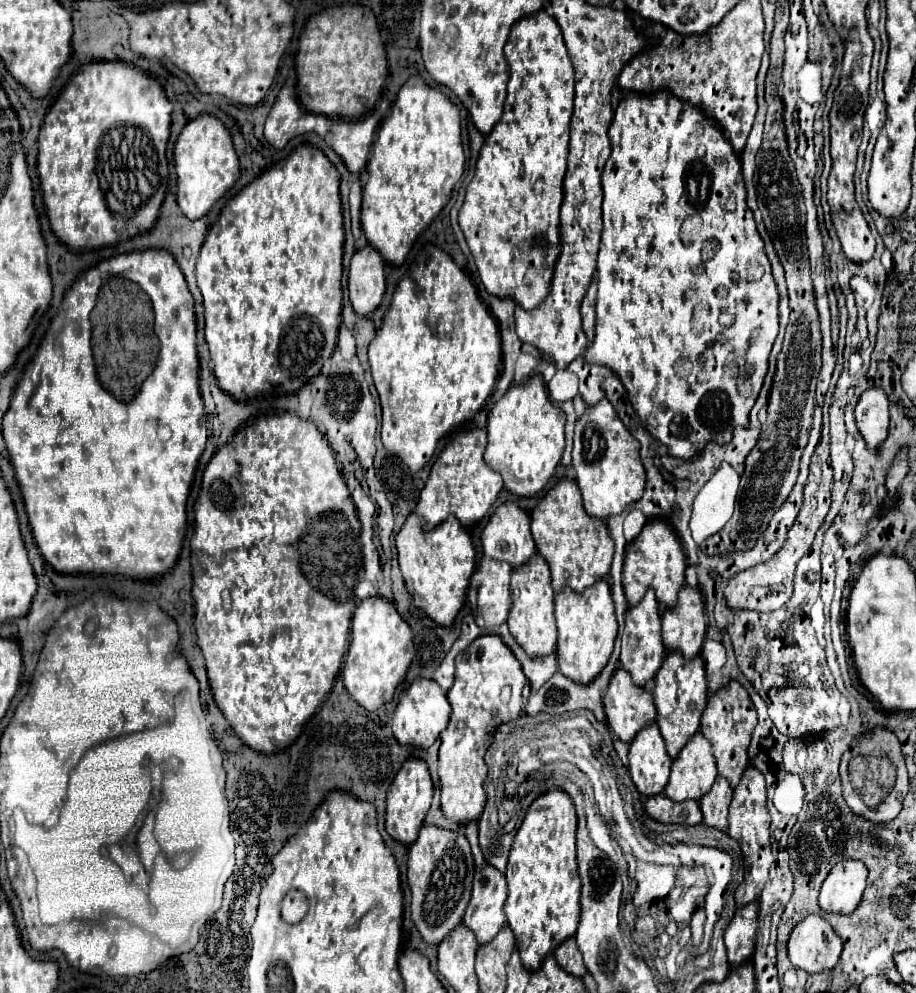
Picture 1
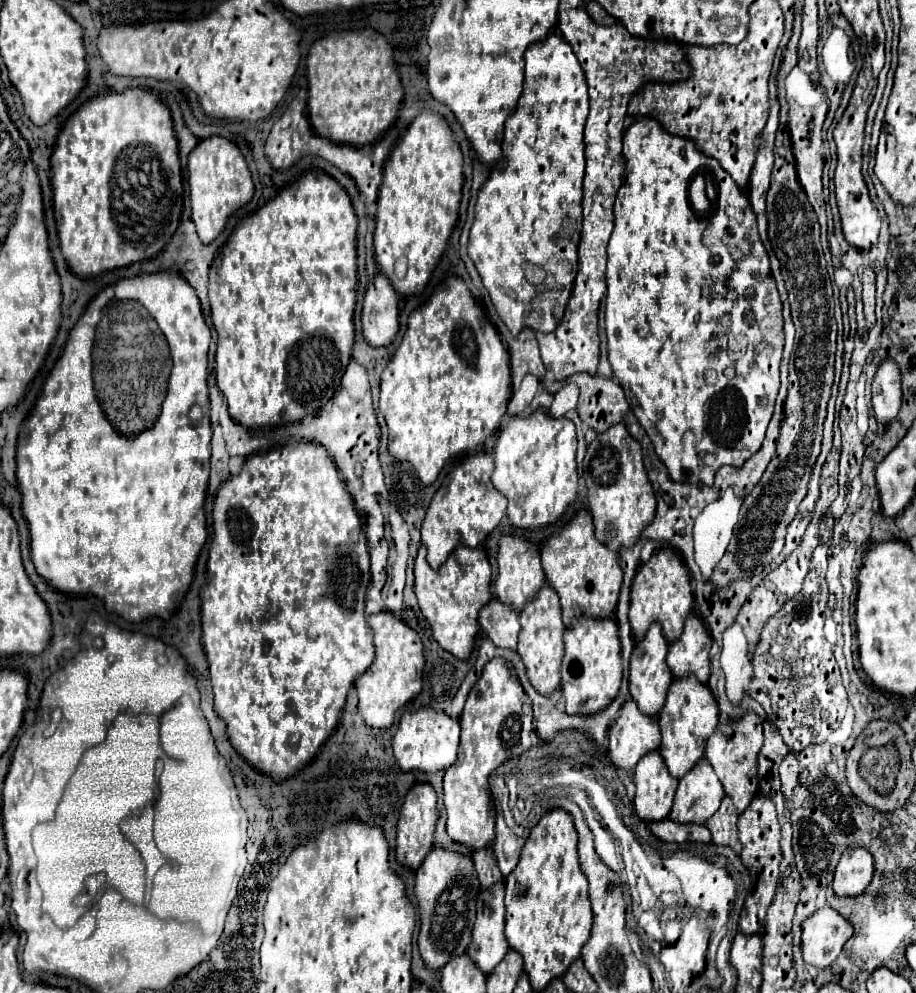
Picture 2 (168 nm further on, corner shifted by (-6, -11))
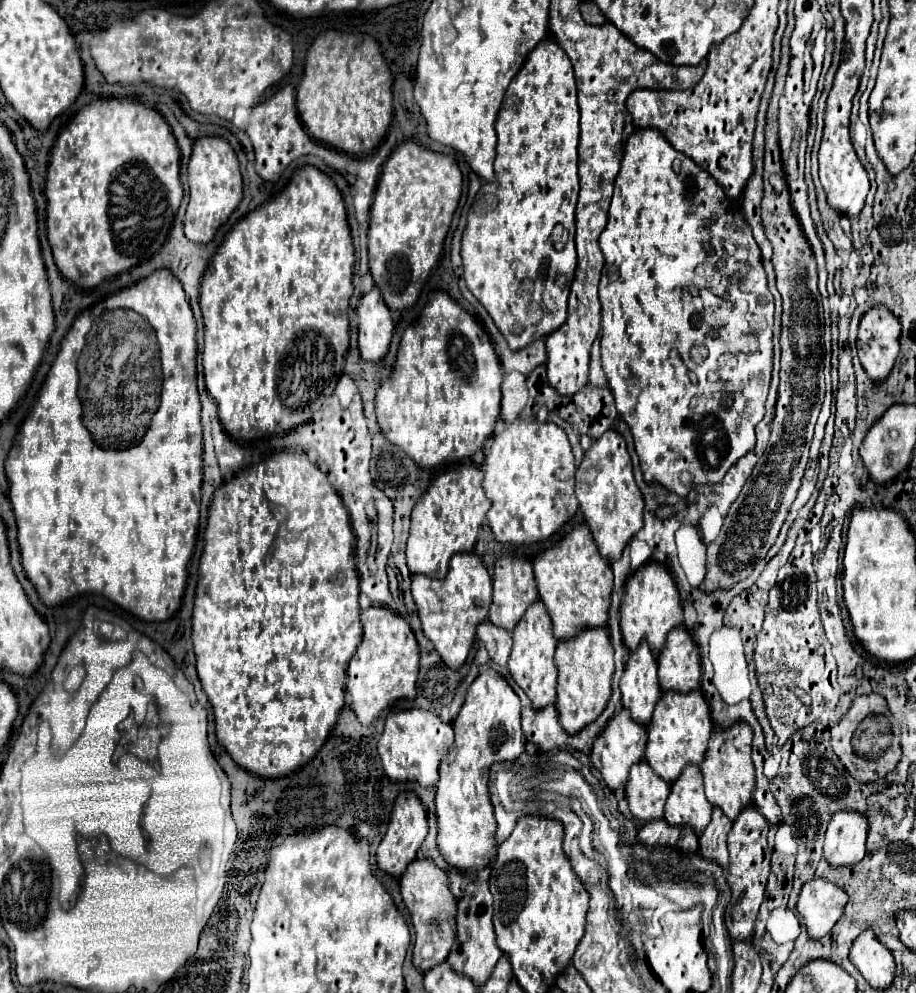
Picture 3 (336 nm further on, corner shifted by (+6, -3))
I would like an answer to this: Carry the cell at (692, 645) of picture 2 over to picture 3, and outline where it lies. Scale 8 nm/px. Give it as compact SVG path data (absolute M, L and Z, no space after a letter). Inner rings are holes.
M684 626L668 634L666 648L658 654L658 682L664 692L692 692L700 688L700 652Z

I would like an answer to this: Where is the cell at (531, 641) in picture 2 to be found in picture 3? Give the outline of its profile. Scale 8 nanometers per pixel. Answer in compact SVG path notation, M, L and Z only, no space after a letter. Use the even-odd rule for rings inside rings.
M538 600L534 602L526 614L522 616L520 624L514 628L514 648L508 660L508 670L516 684L528 694L532 700L532 708L540 710L556 702L556 666L554 666L554 650L558 640L552 634L552 622L544 604Z

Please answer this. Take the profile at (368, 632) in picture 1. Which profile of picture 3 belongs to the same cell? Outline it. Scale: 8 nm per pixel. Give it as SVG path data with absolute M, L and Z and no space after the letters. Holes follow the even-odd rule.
M374 608L362 612L362 642L348 666L348 680L346 692L352 700L352 710L356 712L362 724L372 724L378 714L394 700L416 696L416 678L418 678L418 642L414 632L410 630L408 622L388 610L388 608Z

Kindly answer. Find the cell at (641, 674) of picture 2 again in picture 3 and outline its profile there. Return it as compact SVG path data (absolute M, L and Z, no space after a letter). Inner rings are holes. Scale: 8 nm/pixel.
M646 642L630 656L620 680L622 706L630 710L632 720L648 726L652 720L652 708L662 696L662 688L656 680L656 656Z

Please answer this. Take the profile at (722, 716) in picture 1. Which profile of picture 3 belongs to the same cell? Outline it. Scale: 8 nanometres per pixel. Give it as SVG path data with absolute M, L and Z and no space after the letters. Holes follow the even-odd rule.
M738 722L728 730L718 730L712 734L706 758L700 766L708 802L720 808L732 822L754 798L756 770L754 770L750 752L752 752L752 728L744 722Z

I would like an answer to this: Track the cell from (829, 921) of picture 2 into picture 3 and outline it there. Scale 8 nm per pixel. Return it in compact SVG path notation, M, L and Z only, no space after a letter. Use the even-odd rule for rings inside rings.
M812 878L800 892L796 912L804 918L810 938L820 940L842 916L846 902L846 892L840 890L836 884L824 878Z

